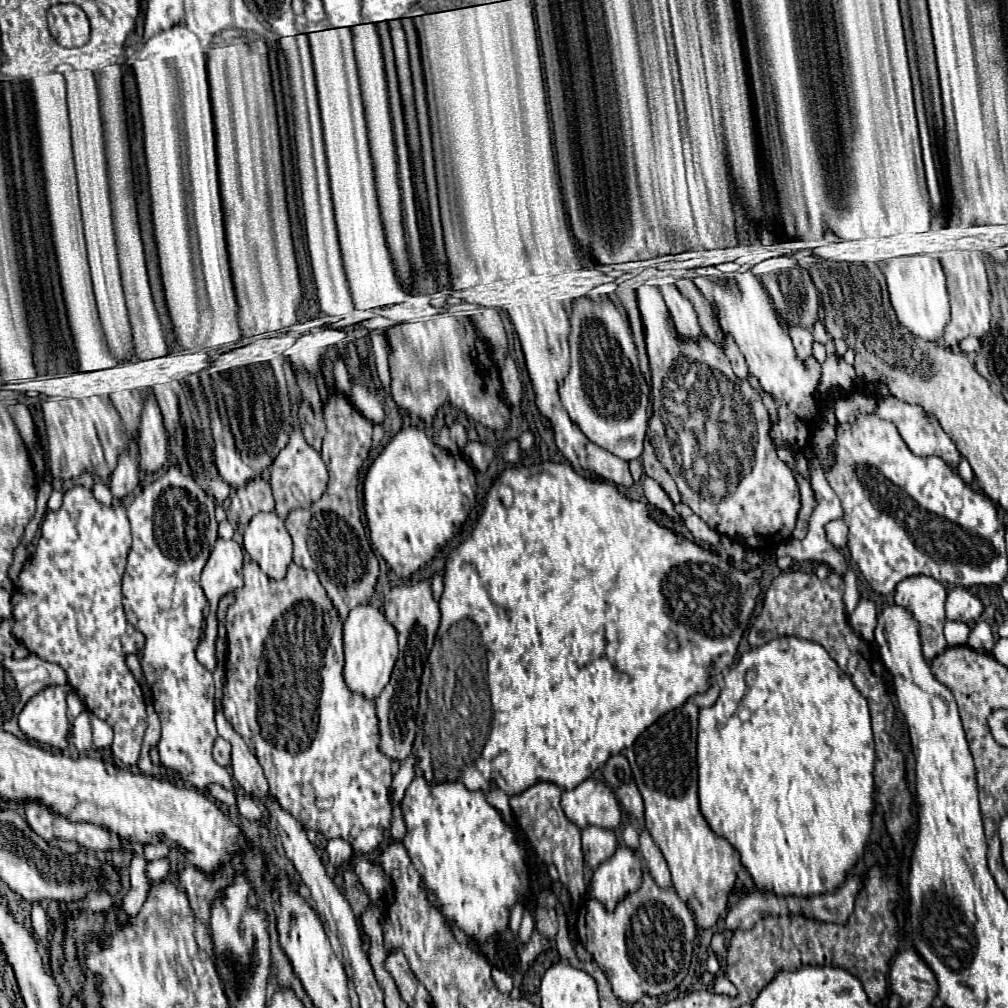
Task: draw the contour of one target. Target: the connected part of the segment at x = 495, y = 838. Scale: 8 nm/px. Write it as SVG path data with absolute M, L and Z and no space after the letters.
M416 776L402 800L402 816L406 822L406 836L402 840L408 856L418 870L430 904L434 904L444 920L454 922L460 930L476 940L488 940L506 930L510 910L516 902L528 900L526 886L526 860L524 850L516 844L514 832L504 824L500 812L486 802L484 792L470 792L462 782L428 784L422 776Z

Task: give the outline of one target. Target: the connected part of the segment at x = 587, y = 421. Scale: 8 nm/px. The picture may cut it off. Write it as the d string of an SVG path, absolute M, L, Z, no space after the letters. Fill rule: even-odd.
M578 298L574 300L570 322L572 330L568 340L572 366L560 386L562 404L568 410L570 420L578 424L590 442L626 462L636 460L642 454L648 430L650 386L640 370L628 316L608 298L602 302Z

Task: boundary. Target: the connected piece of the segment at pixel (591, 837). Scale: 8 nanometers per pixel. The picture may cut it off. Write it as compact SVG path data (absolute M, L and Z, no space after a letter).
M586 826L582 830L582 852L592 868L598 868L598 864L608 860L614 854L614 850L616 850L616 836L612 830L598 826Z

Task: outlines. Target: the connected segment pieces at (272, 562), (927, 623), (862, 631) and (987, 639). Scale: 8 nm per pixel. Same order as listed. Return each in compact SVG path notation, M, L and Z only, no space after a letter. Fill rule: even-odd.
M260 512L250 520L244 530L244 548L274 580L282 580L292 564L292 538L276 512Z
M910 576L896 586L896 596L894 596L896 604L908 608L920 624L920 638L922 638L922 648L924 648L926 658L934 658L948 648L948 644L944 640L944 634L942 634L942 628L944 628L944 622L946 622L946 616L944 616L946 594L948 592L946 592L944 584L934 580L932 576Z
M860 599L856 610L850 614L852 628L868 642L874 640L874 628L876 628L876 608L872 601Z
M982 620L976 622L976 626L970 632L968 646L974 648L974 650L982 650L982 652L990 652L992 650L994 636L992 636L992 630L990 630L990 626L986 622L982 622Z

